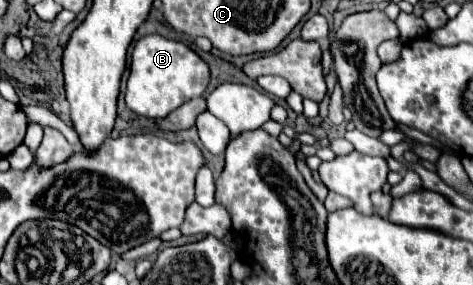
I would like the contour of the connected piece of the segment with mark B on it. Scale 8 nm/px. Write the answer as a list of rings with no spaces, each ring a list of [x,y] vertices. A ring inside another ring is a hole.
[[[160,34],[142,36],[132,52],[126,106],[146,118],[164,118],[192,98],[200,98],[210,82],[210,68],[206,60],[180,40],[164,38]]]

